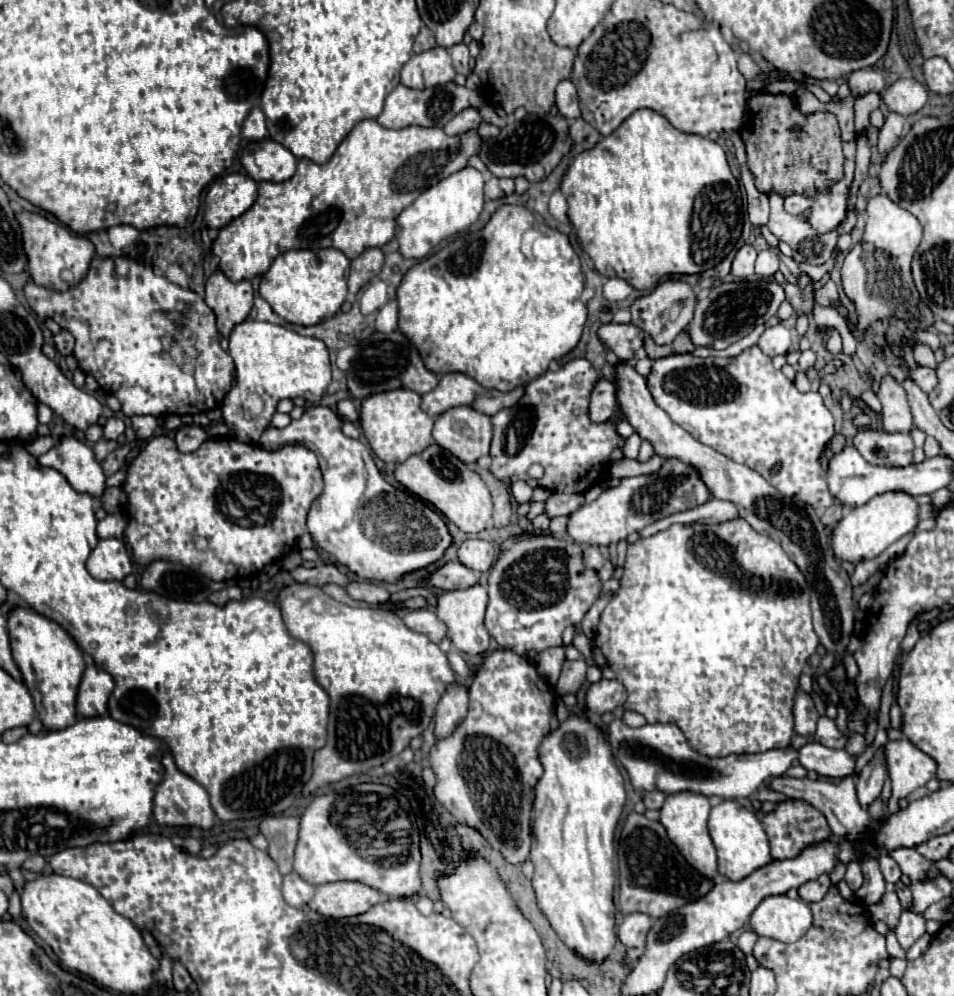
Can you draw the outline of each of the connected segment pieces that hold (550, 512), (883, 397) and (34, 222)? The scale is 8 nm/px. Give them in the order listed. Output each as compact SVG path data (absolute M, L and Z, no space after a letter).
M552 493L546 499L544 505L544 513L552 519L558 515L570 515L572 511L576 511L580 505L584 503L584 495L574 493L574 495L564 495L564 493Z
M884 375L880 379L878 399L882 403L882 431L906 433L912 429L912 413L906 401L906 391L892 375Z
M24 211L18 213L16 217L22 225L22 241L24 241L24 251L28 255L28 273L32 275L34 283L57 291L66 291L78 285L86 275L90 261L96 253L92 241L82 235L74 235L62 223L52 223L38 213Z

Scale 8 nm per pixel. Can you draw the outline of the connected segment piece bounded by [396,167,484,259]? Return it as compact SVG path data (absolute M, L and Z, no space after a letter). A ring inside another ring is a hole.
M464 167L462 171L438 181L396 217L398 251L404 257L422 259L442 239L468 229L478 219L482 205L484 205L484 175L474 167Z

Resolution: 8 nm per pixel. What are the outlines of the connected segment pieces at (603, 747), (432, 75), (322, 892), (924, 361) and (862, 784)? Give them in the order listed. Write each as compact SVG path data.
M570 715L560 723L558 729L550 731L540 745L540 763L544 775L536 785L536 799L532 809L532 851L530 861L534 863L532 887L536 893L536 903L550 921L552 929L558 933L562 943L578 953L586 961L602 963L614 949L614 831L618 817L624 807L626 791L624 779L614 763L608 737L602 729L592 725L584 717Z
M434 47L424 53L412 55L402 67L402 83L412 89L426 89L454 81L456 73L452 59L444 47Z
M356 881L324 883L316 887L316 895L310 899L308 907L326 917L354 917L366 913L370 907L382 901L382 895Z
M916 345L914 347L914 361L916 365L920 367L936 367L936 359L934 359L934 353L928 345Z
M880 747L876 751L876 755L868 761L868 765L862 769L862 773L856 781L858 801L860 801L862 809L866 809L876 797L880 797L880 791L882 791L886 777L888 777L886 755L884 755L884 747Z

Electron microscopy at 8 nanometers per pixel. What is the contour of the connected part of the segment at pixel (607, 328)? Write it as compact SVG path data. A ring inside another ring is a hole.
M606 323L598 329L598 337L620 361L630 361L634 359L634 353L642 347L644 331L632 323Z

